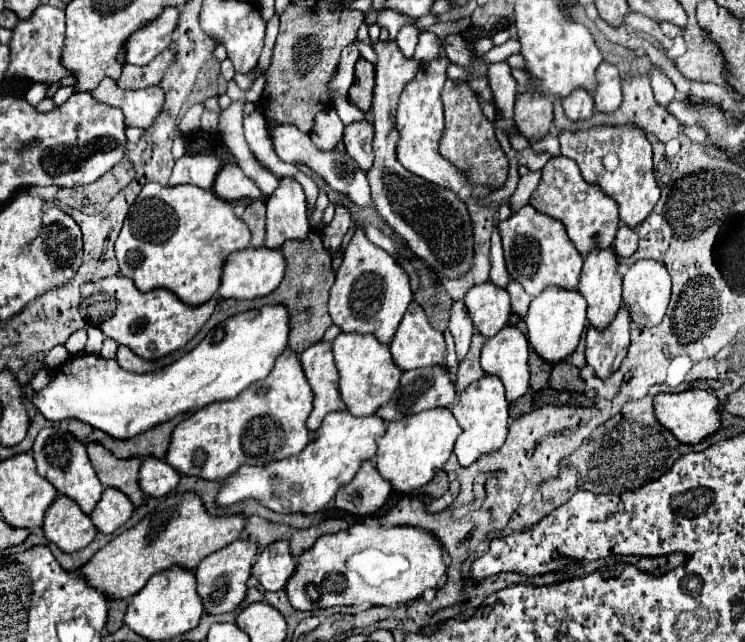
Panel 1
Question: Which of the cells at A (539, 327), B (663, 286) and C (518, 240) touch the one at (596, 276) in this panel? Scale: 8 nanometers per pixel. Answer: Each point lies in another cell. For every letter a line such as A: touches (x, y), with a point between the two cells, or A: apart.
A: touches (586, 304)
B: touches (621, 291)
C: touches (580, 272)

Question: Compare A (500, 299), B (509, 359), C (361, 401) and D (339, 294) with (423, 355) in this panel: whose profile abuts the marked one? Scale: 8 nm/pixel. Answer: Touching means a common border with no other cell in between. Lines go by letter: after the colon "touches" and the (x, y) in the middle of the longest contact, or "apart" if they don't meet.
A: apart
B: apart
C: touches (393, 360)
D: touches (400, 320)

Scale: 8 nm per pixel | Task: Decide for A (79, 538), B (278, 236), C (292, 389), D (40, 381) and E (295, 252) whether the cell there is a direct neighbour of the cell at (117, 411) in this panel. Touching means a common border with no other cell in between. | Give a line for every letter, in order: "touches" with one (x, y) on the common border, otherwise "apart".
A: apart
B: apart
C: touches (246, 387)
D: touches (47, 384)
E: touches (263, 306)

